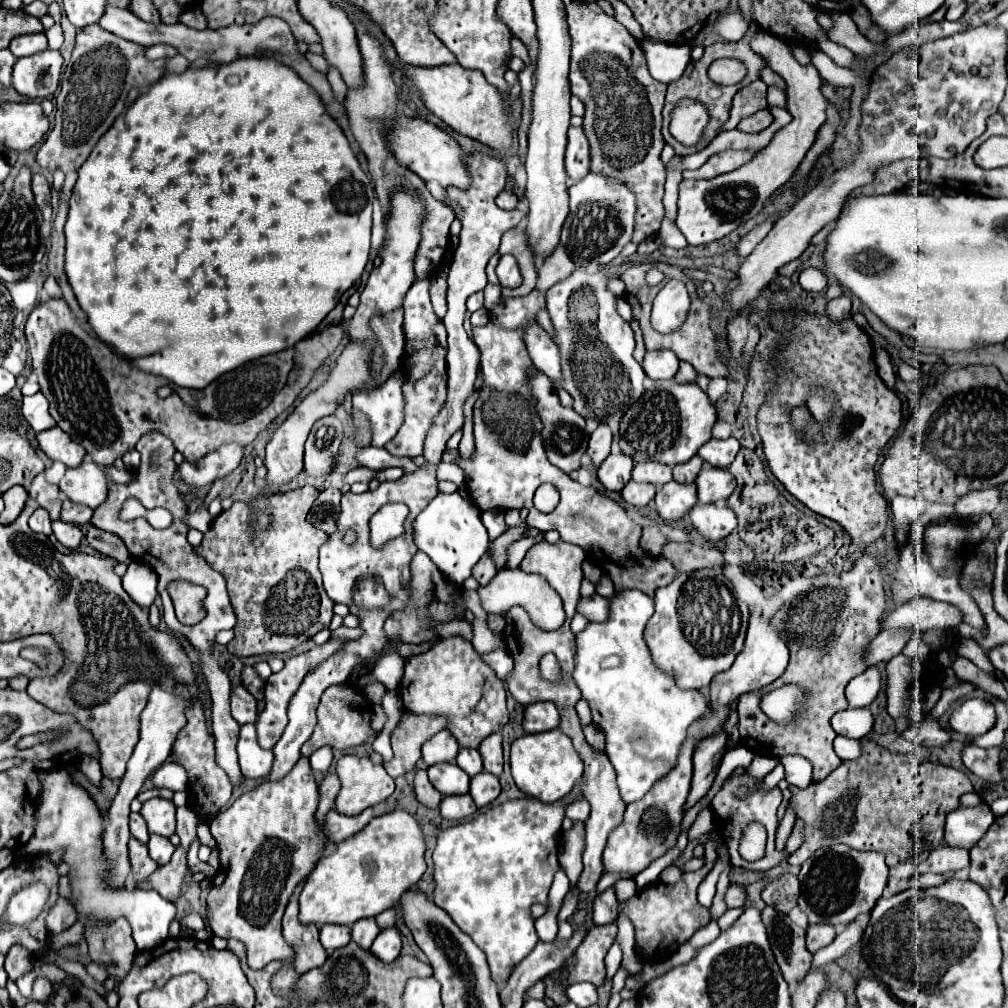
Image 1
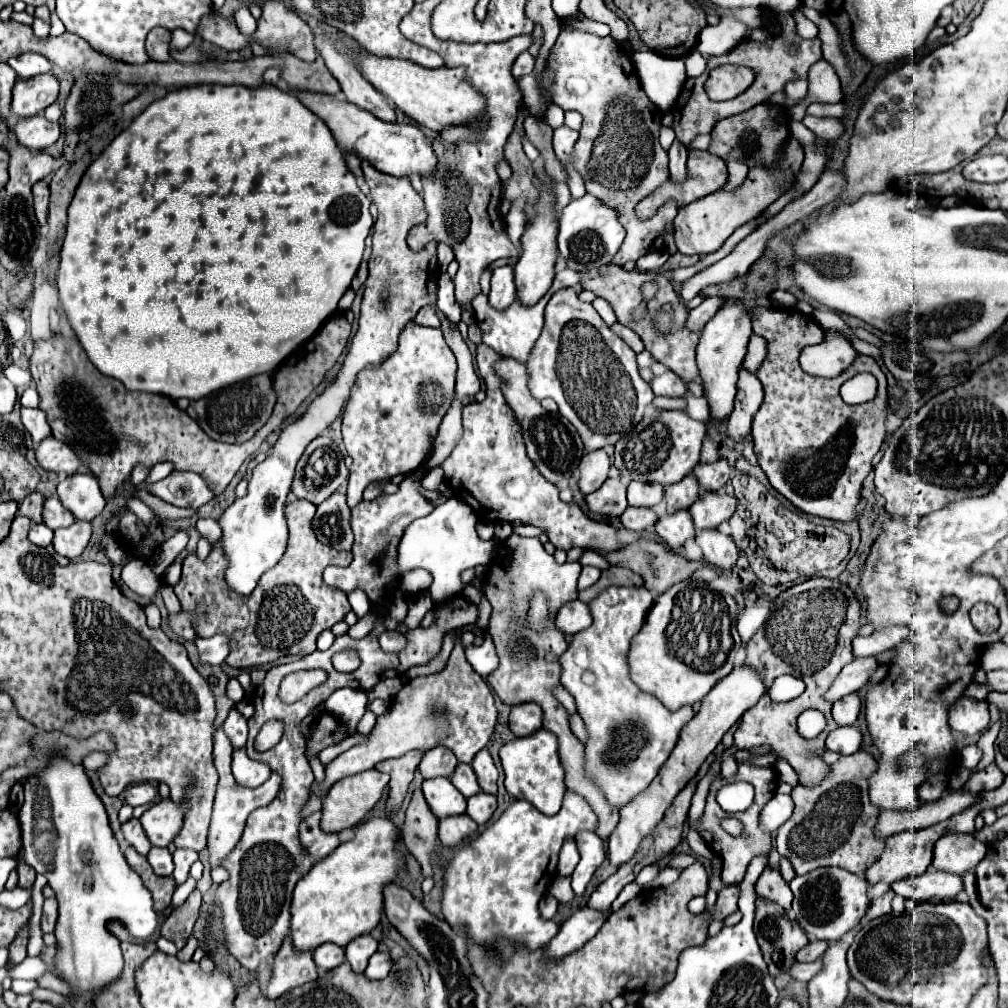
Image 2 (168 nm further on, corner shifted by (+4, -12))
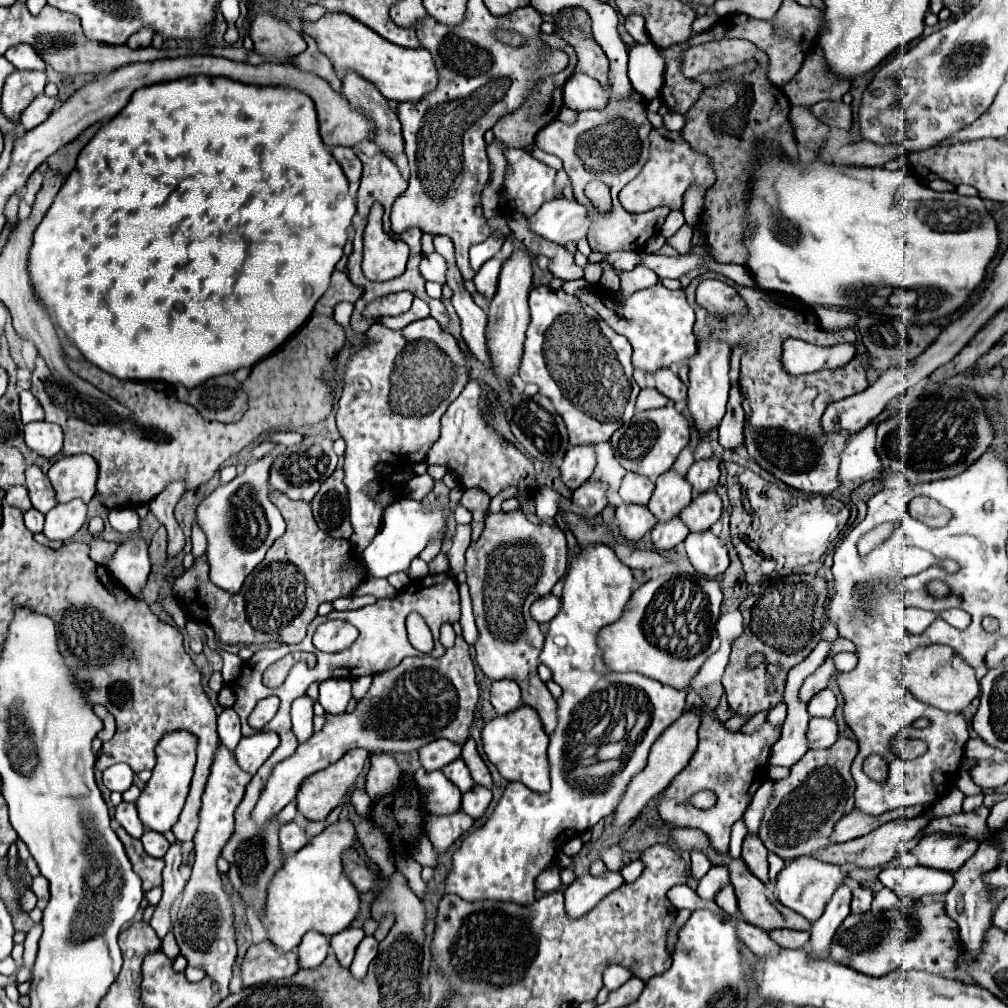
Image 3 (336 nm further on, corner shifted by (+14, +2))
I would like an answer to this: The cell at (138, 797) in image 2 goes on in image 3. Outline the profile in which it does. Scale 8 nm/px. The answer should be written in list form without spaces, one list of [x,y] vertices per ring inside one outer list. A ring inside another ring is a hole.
[[[114,764],[104,772],[104,786],[112,792],[126,792],[132,786],[132,780],[134,772],[128,764]]]

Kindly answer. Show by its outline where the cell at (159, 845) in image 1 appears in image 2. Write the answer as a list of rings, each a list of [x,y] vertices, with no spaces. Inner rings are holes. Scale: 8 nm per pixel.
[[[156,846],[150,848],[148,862],[150,862],[154,874],[158,874],[158,876],[172,876],[174,862],[172,862],[172,854],[168,852],[168,848],[156,848]]]

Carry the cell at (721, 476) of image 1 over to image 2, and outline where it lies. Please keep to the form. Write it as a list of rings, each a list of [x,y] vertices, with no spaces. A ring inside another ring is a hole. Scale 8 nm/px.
[[[700,488],[700,498],[690,506],[690,514],[696,530],[718,528],[736,510],[736,498],[726,492],[708,492]]]

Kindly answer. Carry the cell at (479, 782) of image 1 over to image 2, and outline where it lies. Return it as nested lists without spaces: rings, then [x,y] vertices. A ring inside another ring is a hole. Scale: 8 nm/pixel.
[[[478,792],[476,796],[468,798],[468,810],[466,814],[478,822],[478,824],[486,824],[490,820],[490,816],[496,810],[496,796],[490,796],[486,792]]]

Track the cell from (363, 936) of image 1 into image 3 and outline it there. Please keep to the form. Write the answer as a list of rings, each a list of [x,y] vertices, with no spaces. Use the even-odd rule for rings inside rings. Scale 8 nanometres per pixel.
[[[346,928],[338,934],[334,934],[330,938],[330,946],[338,958],[338,962],[348,968],[352,964],[352,958],[354,958],[354,952],[356,952],[356,946],[362,942],[364,938],[364,930],[362,928]]]

